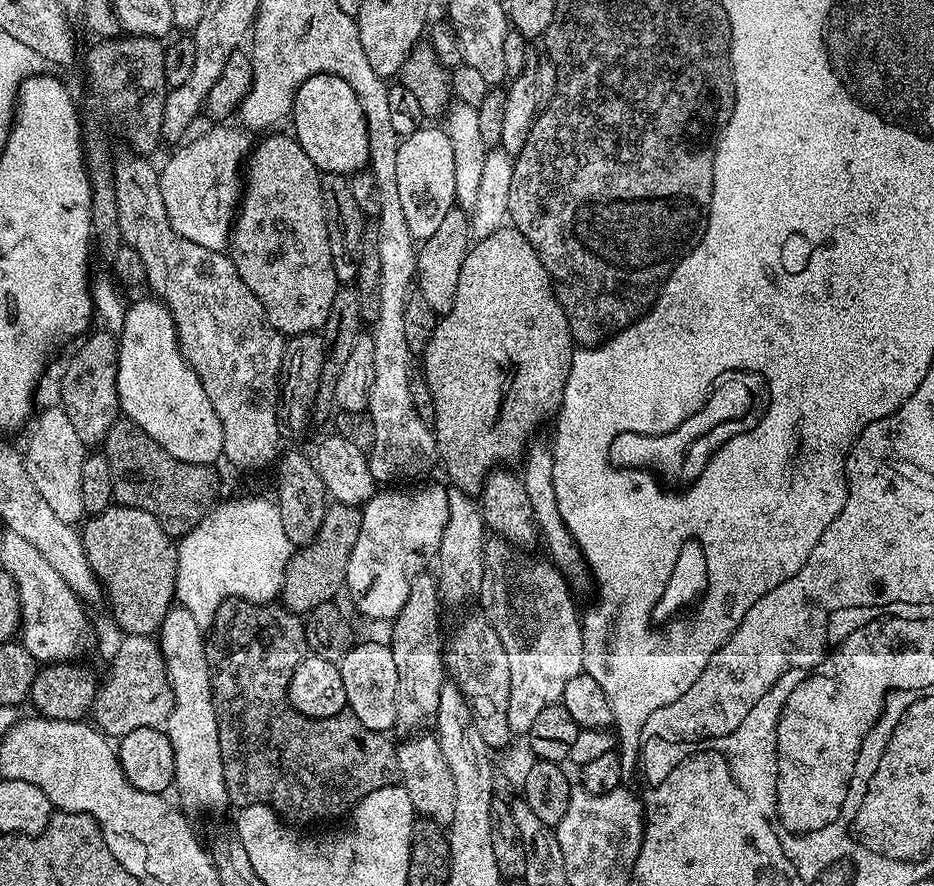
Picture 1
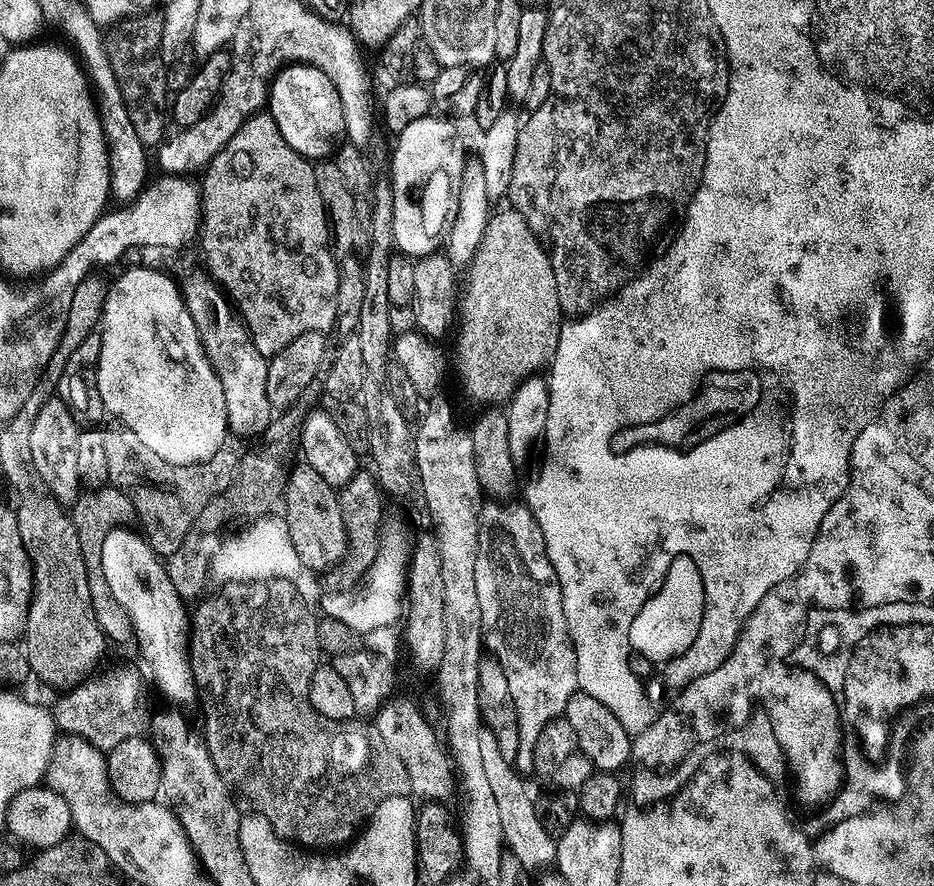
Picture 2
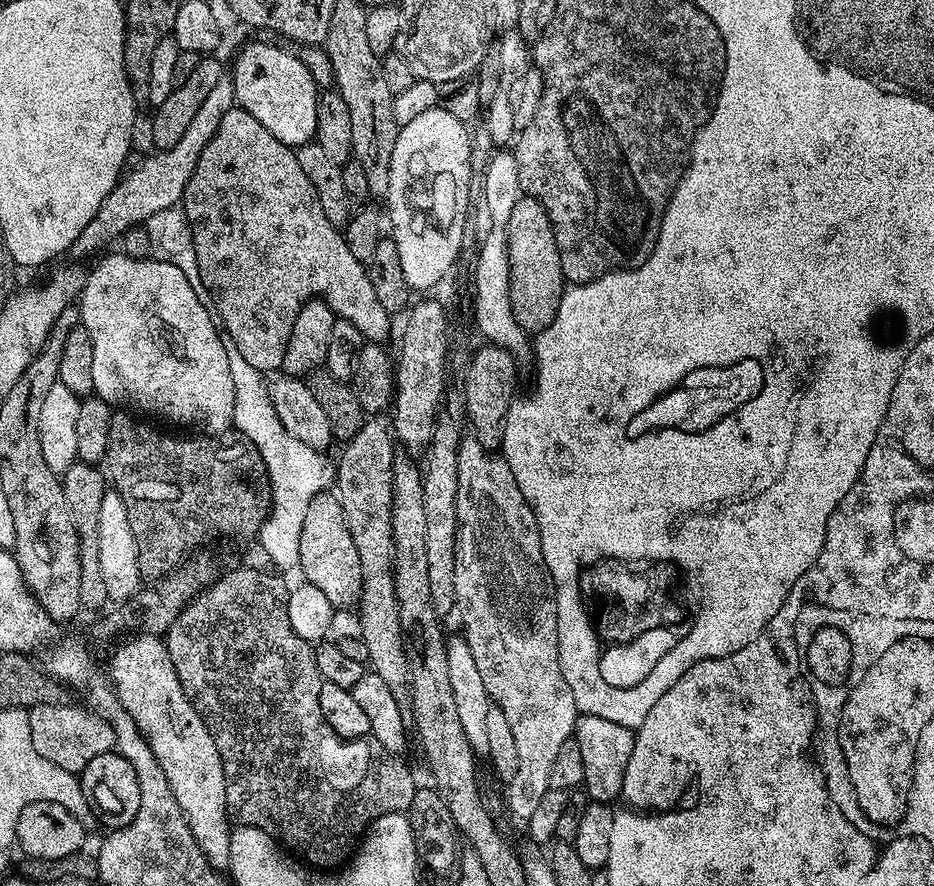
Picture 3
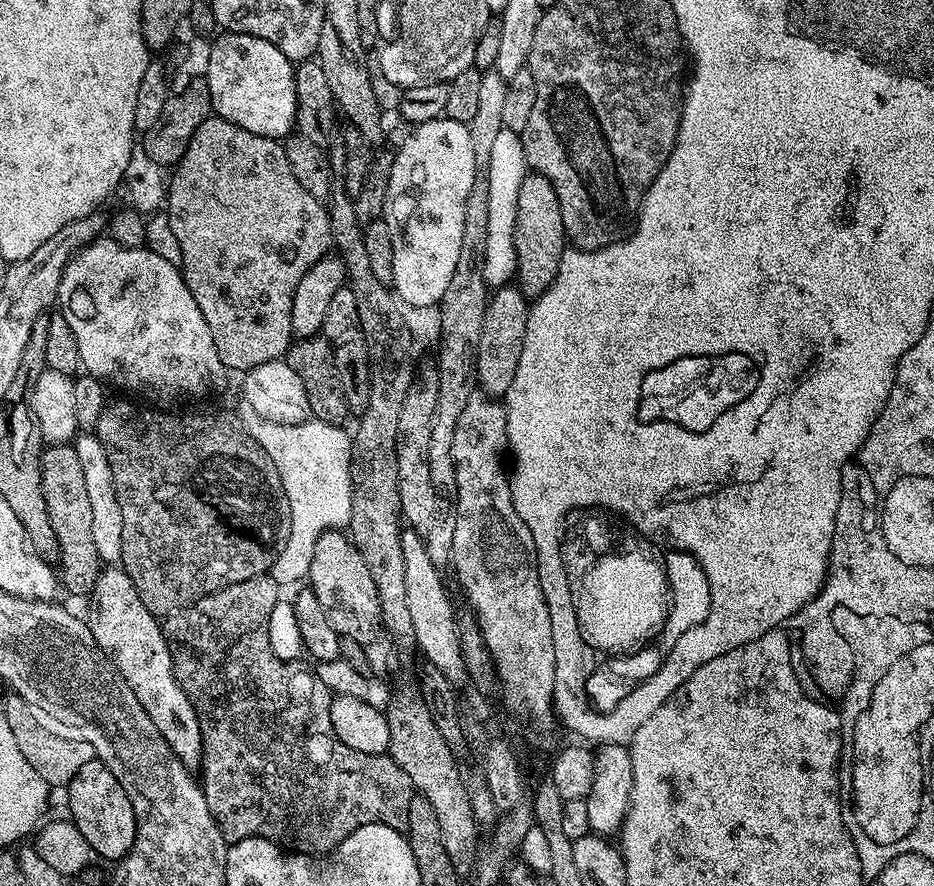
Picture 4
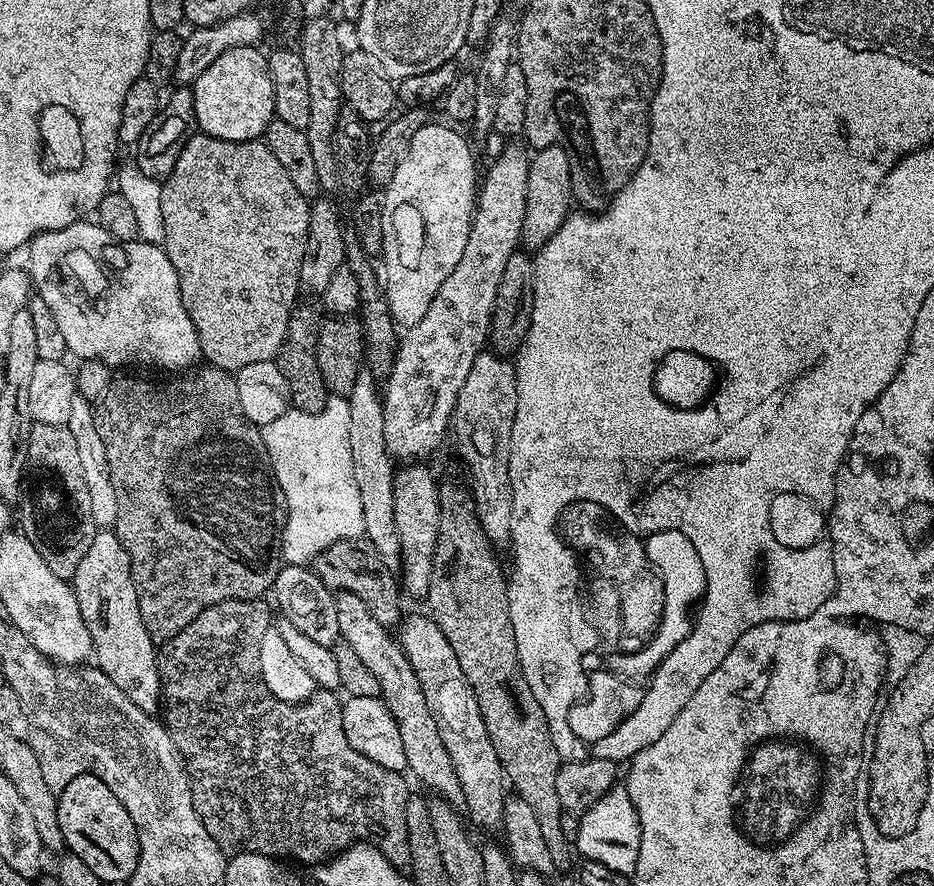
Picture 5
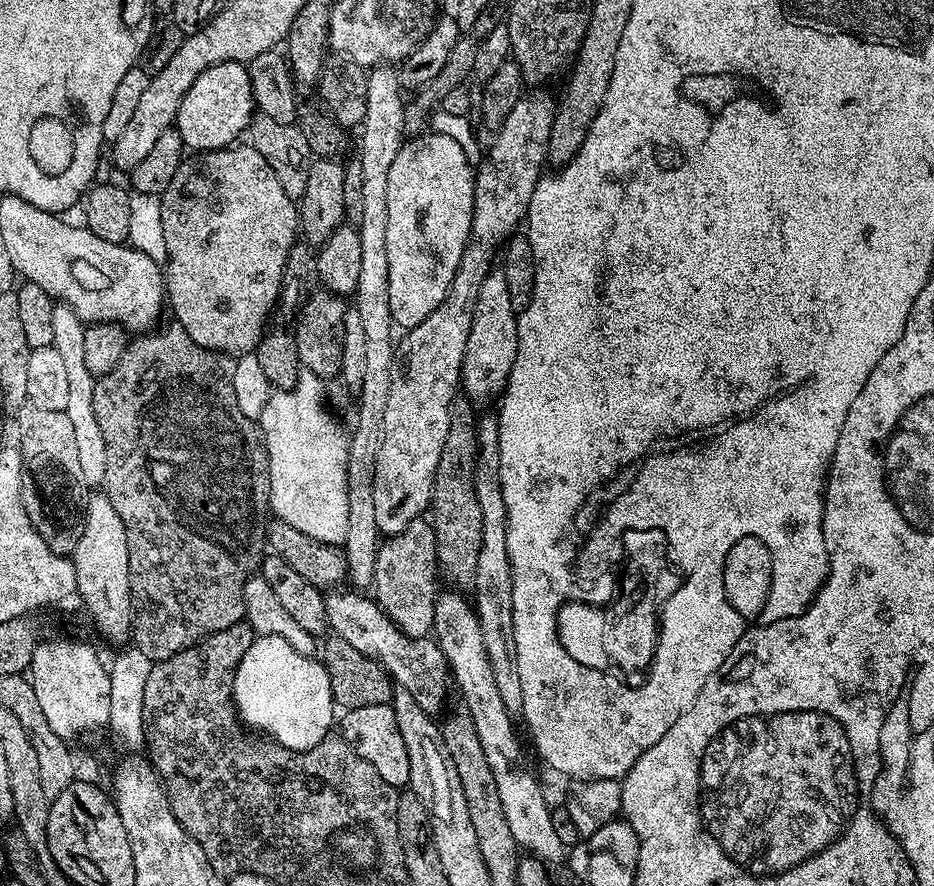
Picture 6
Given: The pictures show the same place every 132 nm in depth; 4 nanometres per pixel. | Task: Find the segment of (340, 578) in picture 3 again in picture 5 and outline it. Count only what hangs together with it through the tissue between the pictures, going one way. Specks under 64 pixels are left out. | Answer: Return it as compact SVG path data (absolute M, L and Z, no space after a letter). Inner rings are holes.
M337 591L335 597L340 640L349 644L358 653L358 658L362 658L363 664L374 673L374 678L378 678L379 699L383 700L390 710L394 722L398 722L398 734L402 734L402 746L406 749L408 763L407 771L413 772L426 787L433 788L436 791L435 795L443 798L449 805L463 805L462 786L458 782L458 774L454 774L450 754L446 754L446 746L442 746L442 734L438 734L438 722L434 722L430 706L426 706L426 694L422 694L422 682L418 682L418 674L414 674L410 658L406 658L399 639L370 614L365 602L362 602L358 595Z

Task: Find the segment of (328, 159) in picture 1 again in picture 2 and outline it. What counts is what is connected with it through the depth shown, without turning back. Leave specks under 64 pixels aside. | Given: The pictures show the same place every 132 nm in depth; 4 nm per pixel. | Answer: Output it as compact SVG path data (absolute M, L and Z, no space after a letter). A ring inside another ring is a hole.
M290 64L281 67L272 77L268 89L267 111L272 113L282 138L308 160L319 162L337 151L345 135L342 98L334 90L334 82L309 64ZM341 136L341 137L340 137Z

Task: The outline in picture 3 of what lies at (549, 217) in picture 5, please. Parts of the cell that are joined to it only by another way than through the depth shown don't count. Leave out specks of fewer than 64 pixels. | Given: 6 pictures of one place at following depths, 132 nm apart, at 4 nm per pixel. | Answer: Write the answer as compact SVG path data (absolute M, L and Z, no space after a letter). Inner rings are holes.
M521 194L514 203L508 224L508 250L510 306L513 307L514 318L527 333L538 333L554 322L566 281L552 223L542 202L533 196Z

